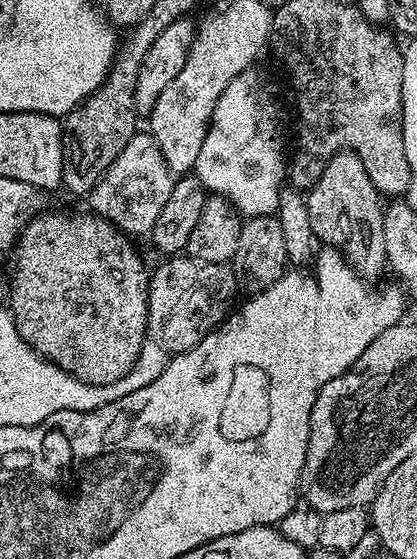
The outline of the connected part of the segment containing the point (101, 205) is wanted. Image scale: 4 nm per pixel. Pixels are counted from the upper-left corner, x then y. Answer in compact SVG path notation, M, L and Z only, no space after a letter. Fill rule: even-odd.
M138 132L130 144L118 152L118 160L114 160L114 164L110 164L110 168L101 175L86 201L92 205L89 206L91 213L111 222L121 234L148 236L166 205L173 181L174 176L162 156L162 148L158 148L151 133Z

